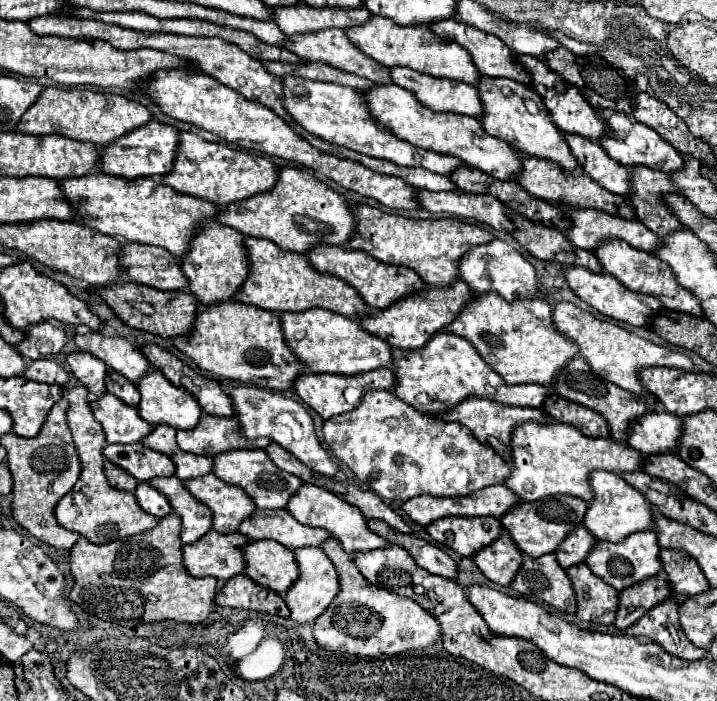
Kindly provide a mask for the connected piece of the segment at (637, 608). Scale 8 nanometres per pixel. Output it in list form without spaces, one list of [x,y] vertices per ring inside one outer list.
[[[648,578],[642,584],[636,584],[634,588],[626,588],[620,592],[620,608],[616,614],[616,628],[626,630],[632,626],[640,616],[650,612],[656,604],[662,604],[662,600],[670,600],[672,590],[666,578]]]

